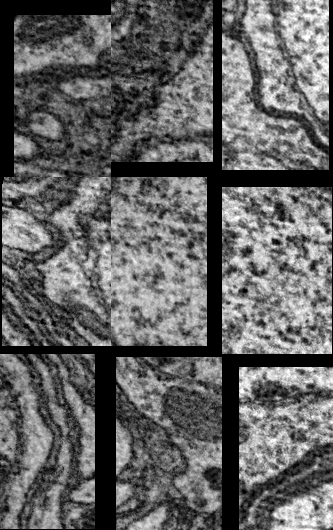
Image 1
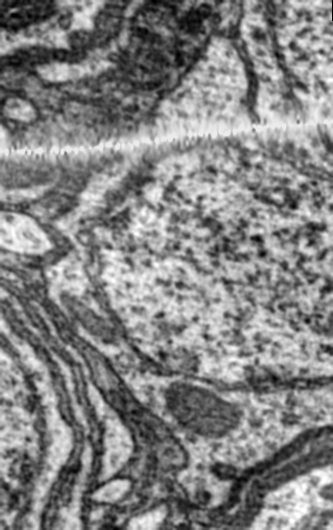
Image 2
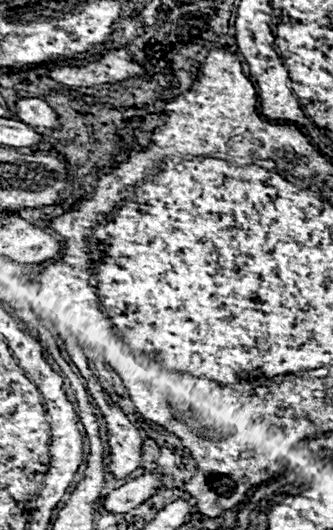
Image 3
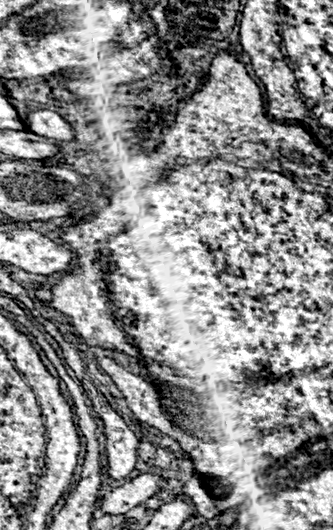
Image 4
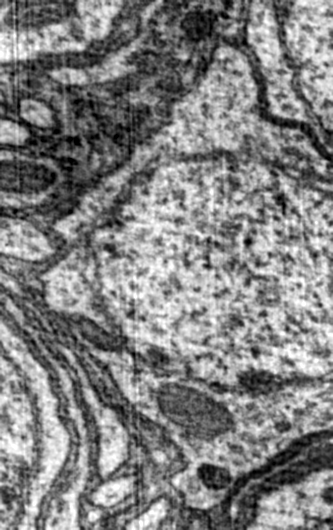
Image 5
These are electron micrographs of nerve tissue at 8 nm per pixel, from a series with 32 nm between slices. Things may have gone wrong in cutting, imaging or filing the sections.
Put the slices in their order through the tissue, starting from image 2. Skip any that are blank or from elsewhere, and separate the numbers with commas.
2, 1, 5, 3, 4

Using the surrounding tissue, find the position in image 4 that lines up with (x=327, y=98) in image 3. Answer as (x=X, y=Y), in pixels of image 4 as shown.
(x=332, y=96)

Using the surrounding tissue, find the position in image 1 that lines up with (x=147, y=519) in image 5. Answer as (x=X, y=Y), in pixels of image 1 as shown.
(x=152, y=522)

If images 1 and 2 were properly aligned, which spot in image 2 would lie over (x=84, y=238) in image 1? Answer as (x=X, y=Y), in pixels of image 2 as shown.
(x=91, y=245)

